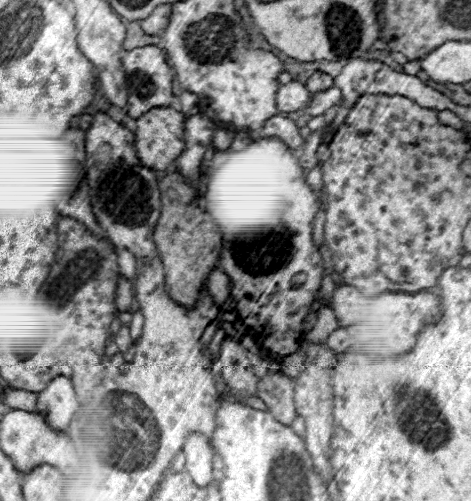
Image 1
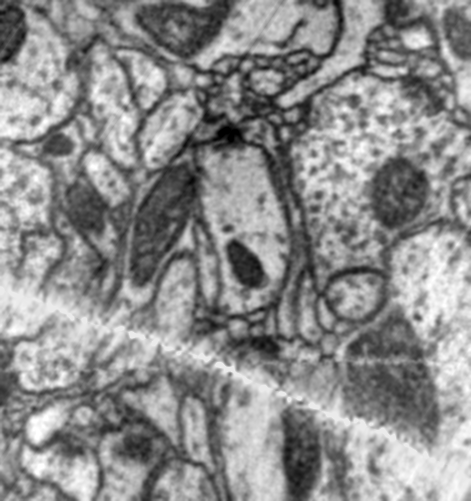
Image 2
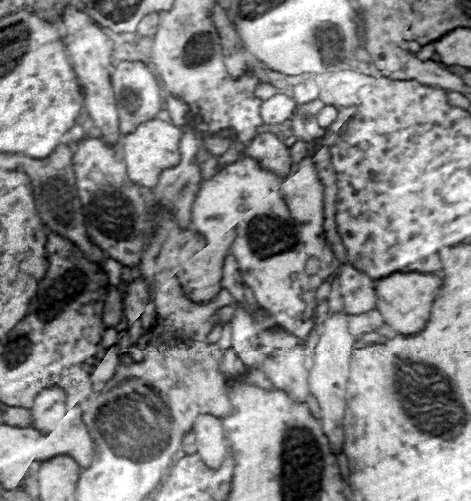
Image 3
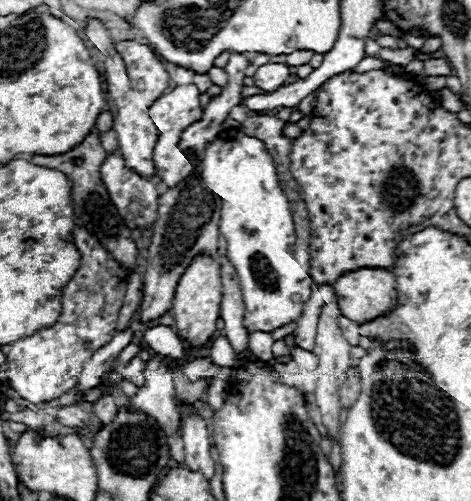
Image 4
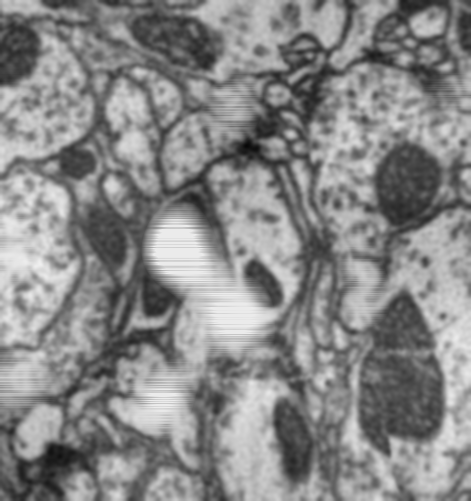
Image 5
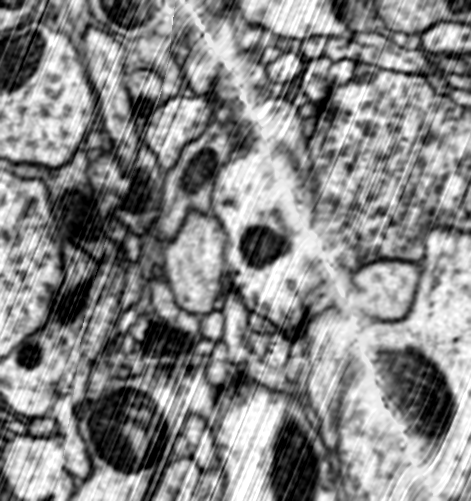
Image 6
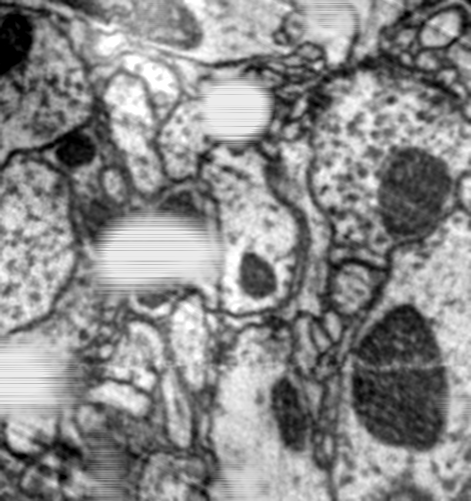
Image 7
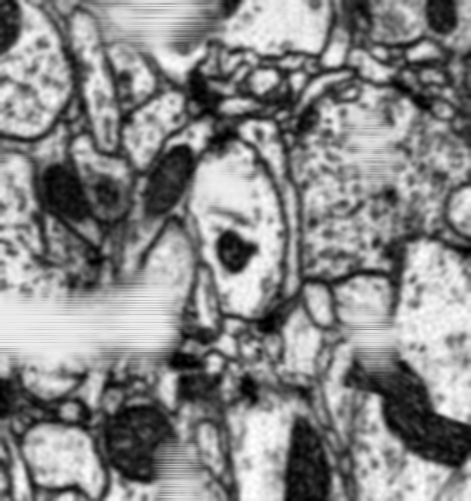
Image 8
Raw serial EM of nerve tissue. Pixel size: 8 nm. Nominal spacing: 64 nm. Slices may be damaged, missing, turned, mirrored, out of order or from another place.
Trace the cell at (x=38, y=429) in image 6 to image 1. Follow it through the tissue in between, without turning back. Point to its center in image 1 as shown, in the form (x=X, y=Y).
(x=18, y=399)

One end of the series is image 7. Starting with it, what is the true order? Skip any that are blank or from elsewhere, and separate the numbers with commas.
7, 5, 2, 4, 8, 6, 3, 1

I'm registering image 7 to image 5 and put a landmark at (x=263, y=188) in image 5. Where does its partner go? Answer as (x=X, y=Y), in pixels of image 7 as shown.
(x=259, y=175)

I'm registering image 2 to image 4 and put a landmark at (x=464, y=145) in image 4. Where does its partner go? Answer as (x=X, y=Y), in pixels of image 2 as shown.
(x=462, y=149)

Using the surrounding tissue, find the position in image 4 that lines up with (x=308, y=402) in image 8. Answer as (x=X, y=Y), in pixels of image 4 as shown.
(x=298, y=405)

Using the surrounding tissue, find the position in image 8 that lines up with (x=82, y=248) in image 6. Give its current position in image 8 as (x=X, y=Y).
(x=60, y=219)

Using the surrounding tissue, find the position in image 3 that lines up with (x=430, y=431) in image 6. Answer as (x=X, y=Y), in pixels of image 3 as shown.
(x=446, y=438)

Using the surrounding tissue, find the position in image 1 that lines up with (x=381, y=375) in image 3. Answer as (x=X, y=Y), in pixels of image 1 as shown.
(x=368, y=390)

